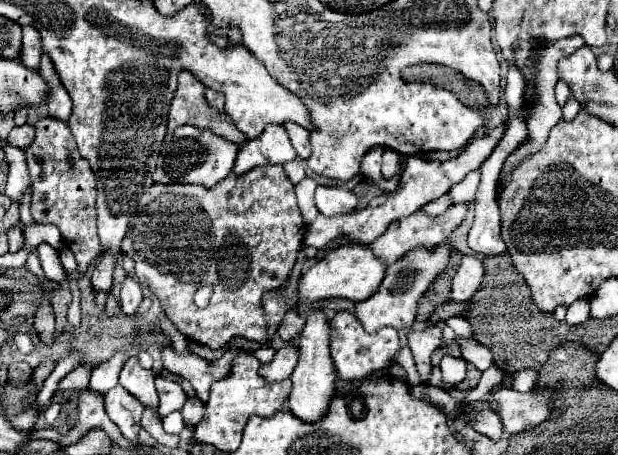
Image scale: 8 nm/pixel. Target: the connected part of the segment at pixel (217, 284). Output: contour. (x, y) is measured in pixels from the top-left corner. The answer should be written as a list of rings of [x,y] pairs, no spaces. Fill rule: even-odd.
[[[266,165],[252,169],[242,177],[230,173],[212,189],[182,183],[152,185],[142,195],[136,213],[130,217],[130,227],[120,251],[134,259],[138,281],[160,299],[164,313],[180,333],[210,349],[222,349],[236,337],[262,345],[270,343],[262,311],[262,293],[280,289],[288,281],[304,235],[306,223],[296,203],[294,185],[288,181],[282,165]],[[204,285],[214,285],[214,297],[210,297],[210,305],[198,309],[194,305],[194,295]]]

